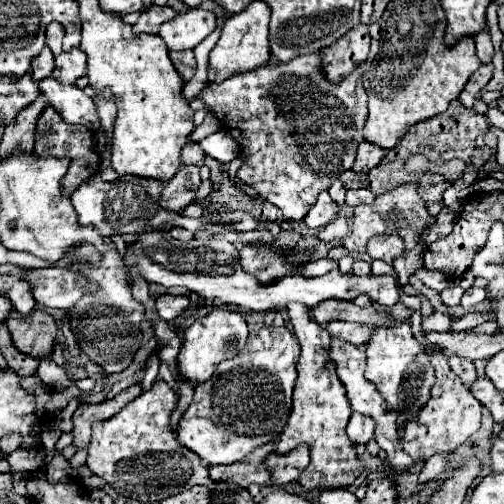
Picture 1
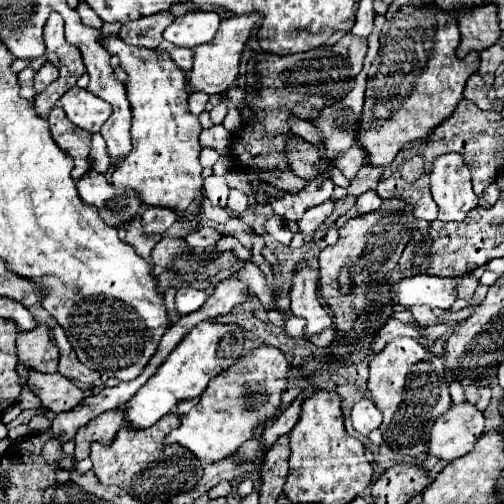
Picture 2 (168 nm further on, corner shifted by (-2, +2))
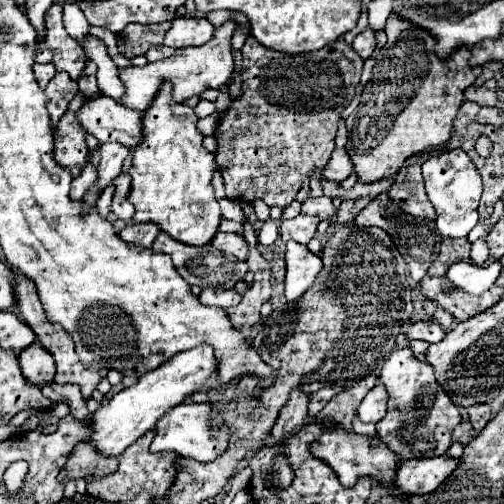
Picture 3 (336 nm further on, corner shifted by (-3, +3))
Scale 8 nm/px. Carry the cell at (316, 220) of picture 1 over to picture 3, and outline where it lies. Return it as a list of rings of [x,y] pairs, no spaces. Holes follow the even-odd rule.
[[[300,214],[294,220],[286,220],[280,224],[280,240],[282,242],[296,240],[298,244],[308,244],[316,234],[318,222],[320,218],[306,216],[306,214]]]

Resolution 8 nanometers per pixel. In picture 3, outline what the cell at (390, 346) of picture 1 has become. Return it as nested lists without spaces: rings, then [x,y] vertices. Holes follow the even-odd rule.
[[[398,348],[386,358],[378,376],[378,384],[382,384],[388,392],[388,412],[376,424],[378,438],[404,460],[442,456],[452,444],[452,428],[462,418],[458,406],[436,382],[434,368],[418,360],[410,348]]]

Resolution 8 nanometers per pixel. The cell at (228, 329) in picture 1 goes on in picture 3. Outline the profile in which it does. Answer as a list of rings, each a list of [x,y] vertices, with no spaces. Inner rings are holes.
[[[208,344],[180,352],[178,356],[172,356],[170,360],[160,364],[154,372],[148,372],[146,376],[142,376],[134,386],[120,390],[106,406],[94,412],[92,416],[94,432],[90,440],[94,440],[94,446],[102,454],[120,456],[144,432],[152,430],[164,414],[168,414],[174,406],[190,398],[198,386],[206,384],[208,378],[216,374],[216,368],[218,368],[218,360],[214,356],[214,350]]]

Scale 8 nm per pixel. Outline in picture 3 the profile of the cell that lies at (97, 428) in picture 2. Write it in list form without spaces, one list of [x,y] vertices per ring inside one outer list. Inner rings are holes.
[[[80,442],[74,452],[68,456],[68,462],[62,470],[68,478],[86,478],[86,476],[106,476],[118,468],[118,460],[110,456],[102,456],[94,450],[92,442]]]

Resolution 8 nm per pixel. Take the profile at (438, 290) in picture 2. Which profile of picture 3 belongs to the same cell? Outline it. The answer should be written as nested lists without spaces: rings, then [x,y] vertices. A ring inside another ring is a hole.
[[[456,262],[448,268],[444,278],[450,282],[452,288],[458,288],[458,290],[472,294],[472,296],[480,296],[500,276],[500,268],[502,268],[500,262],[492,262],[492,264],[486,264],[486,266]]]

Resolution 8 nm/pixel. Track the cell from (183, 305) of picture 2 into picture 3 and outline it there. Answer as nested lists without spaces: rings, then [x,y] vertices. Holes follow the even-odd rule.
[[[204,288],[198,296],[198,300],[202,300],[202,304],[206,306],[220,306],[220,308],[228,308],[240,302],[240,296],[234,290],[224,290],[224,288]]]

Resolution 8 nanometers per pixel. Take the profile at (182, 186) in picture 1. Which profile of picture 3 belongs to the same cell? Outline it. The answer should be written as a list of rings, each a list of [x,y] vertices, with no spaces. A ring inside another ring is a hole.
[[[142,222],[142,224],[130,224],[126,226],[122,232],[120,232],[120,238],[124,242],[130,242],[130,244],[136,244],[140,250],[144,248],[150,248],[154,238],[158,236],[160,228],[156,224],[148,224],[148,222]]]

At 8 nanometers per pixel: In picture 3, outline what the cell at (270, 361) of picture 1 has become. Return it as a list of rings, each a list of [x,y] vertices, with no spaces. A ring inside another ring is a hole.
[[[202,402],[202,404],[178,404],[174,408],[174,412],[170,410],[170,414],[162,416],[156,424],[158,434],[154,436],[152,444],[150,444],[150,452],[176,452],[180,456],[186,458],[194,458],[200,462],[210,462],[216,460],[222,452],[226,452],[228,440],[230,440],[230,428],[226,422],[222,422],[216,430],[214,426],[214,418],[212,418],[212,404],[210,402]]]

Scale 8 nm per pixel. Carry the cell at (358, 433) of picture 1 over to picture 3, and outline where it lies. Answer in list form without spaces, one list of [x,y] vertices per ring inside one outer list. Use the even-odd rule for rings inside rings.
[[[376,384],[366,396],[364,400],[360,402],[358,406],[358,418],[362,422],[380,422],[384,416],[386,416],[386,400],[388,400],[388,394],[384,390],[384,386]]]

